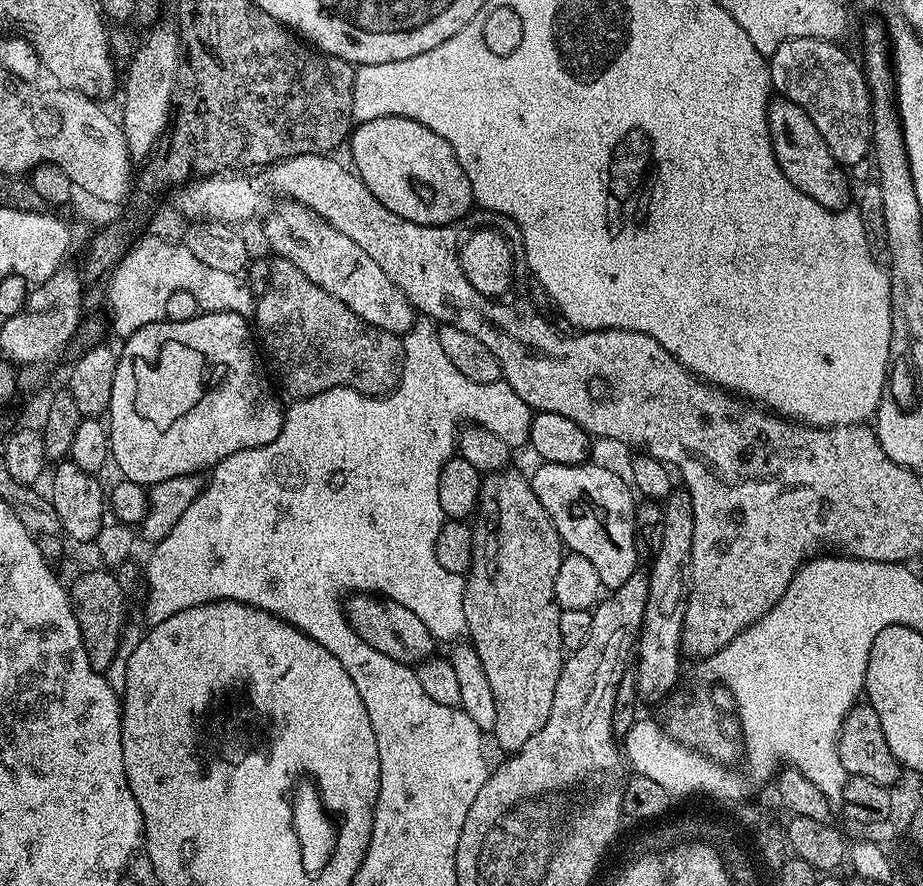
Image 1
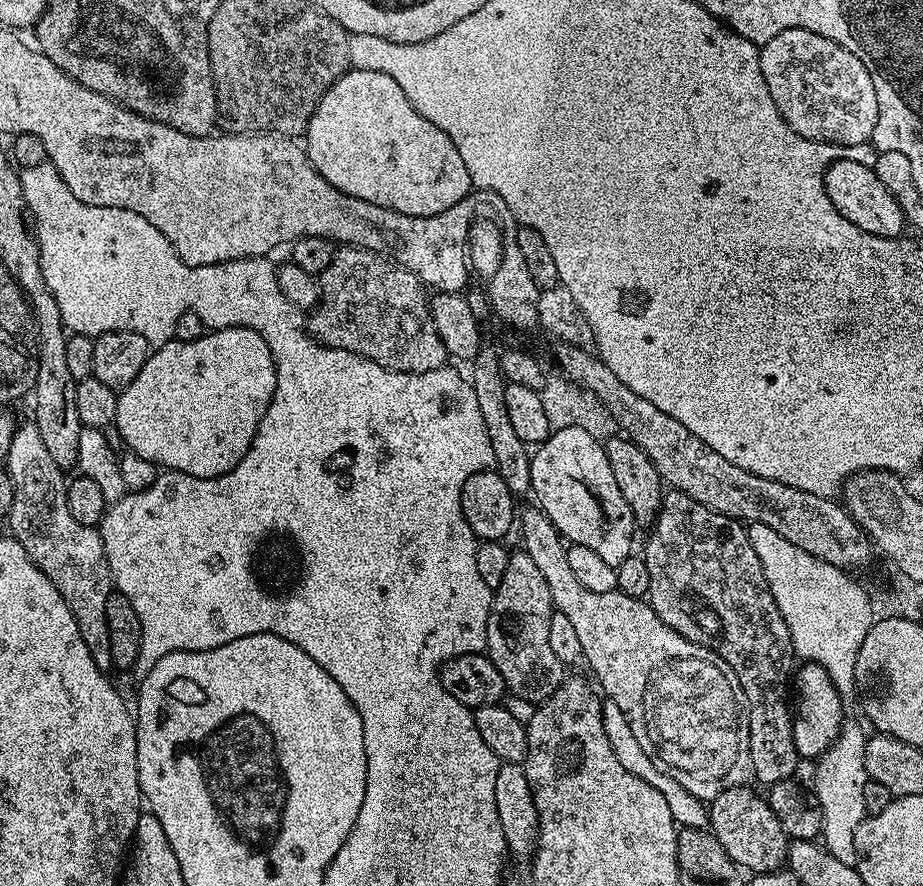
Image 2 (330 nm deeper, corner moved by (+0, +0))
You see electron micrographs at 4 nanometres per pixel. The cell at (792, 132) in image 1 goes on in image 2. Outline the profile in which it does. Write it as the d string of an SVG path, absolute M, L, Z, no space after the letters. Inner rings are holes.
M851 158L835 160L824 172L824 193L834 210L838 210L846 222L854 223L859 230L881 235L882 238L899 237L905 231L906 221L902 207L895 200L894 194L882 184L874 168L867 163L864 165L862 161Z

